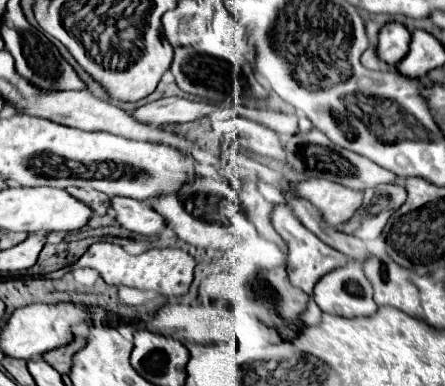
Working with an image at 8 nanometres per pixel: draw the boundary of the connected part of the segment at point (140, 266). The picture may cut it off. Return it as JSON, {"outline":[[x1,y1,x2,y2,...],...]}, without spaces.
{"outline":[[96,242,72,268,94,268,106,284,152,290,162,296,182,296,188,292,194,280,194,266,194,258,184,250,148,250,138,256,132,256,122,246,110,242]]}

